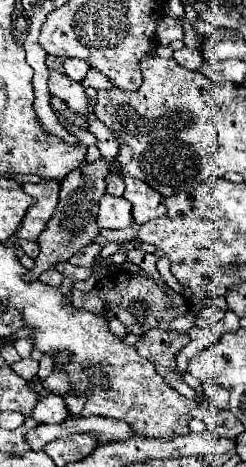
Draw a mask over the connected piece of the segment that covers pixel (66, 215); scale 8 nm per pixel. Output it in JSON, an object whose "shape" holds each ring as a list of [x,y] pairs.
{"shape":[[[100,157],[96,163],[86,163],[80,169],[74,169],[70,175],[64,177],[62,189],[60,189],[60,203],[56,207],[54,217],[50,219],[46,231],[42,231],[38,245],[40,245],[40,255],[36,257],[34,269],[28,271],[26,279],[34,281],[40,277],[40,273],[52,269],[58,261],[68,261],[74,253],[78,253],[82,247],[90,245],[94,237],[98,235],[100,227],[96,223],[98,217],[98,201],[100,195],[106,193],[106,183],[104,177],[112,173],[112,167]]]}

